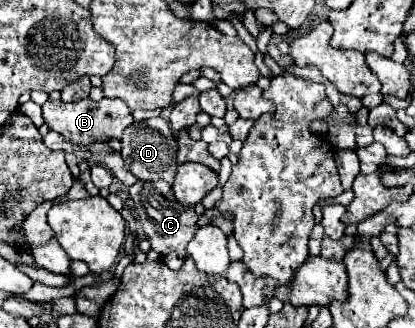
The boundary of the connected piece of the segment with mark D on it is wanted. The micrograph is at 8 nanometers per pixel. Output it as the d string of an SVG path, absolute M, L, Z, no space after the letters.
M157 117L157 129L149 129L145 125L133 123L129 129L125 129L121 139L121 157L129 171L141 179L141 181L157 181L163 179L171 183L175 179L177 171L177 141L175 133L169 127L169 123L161 117Z

